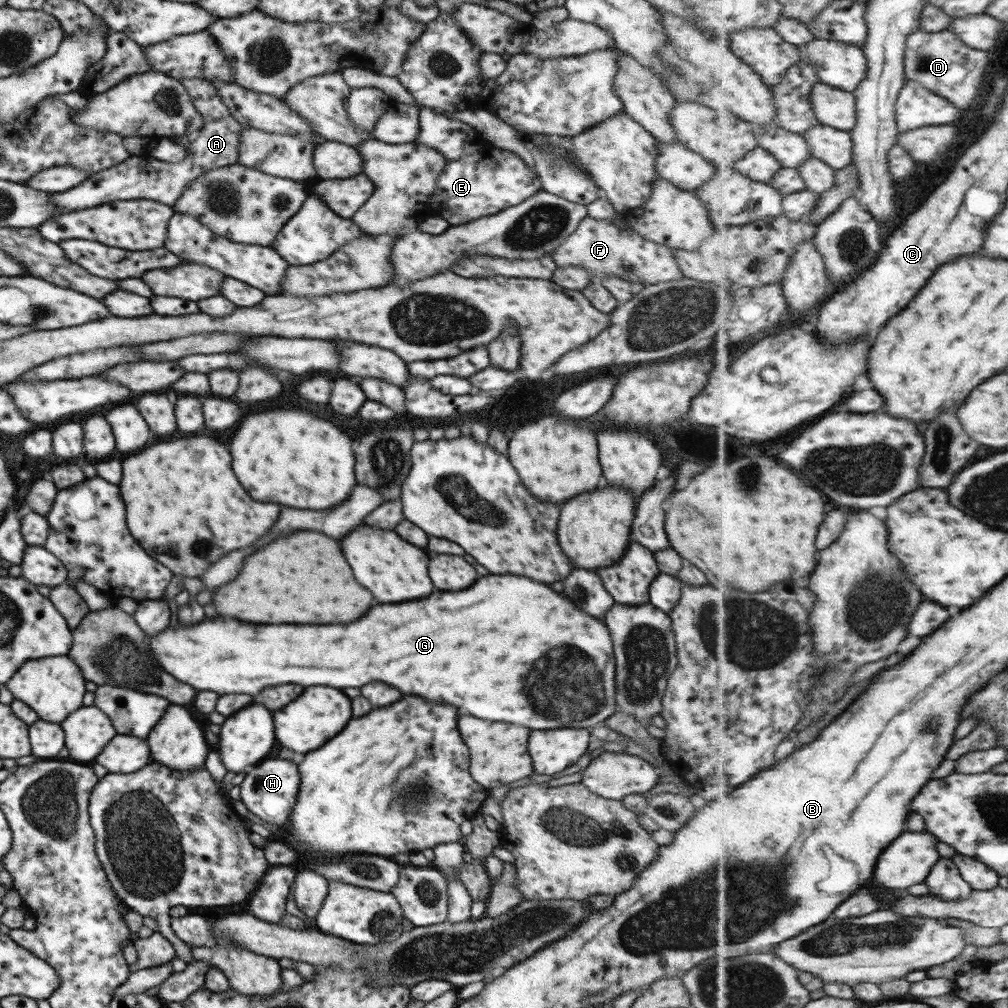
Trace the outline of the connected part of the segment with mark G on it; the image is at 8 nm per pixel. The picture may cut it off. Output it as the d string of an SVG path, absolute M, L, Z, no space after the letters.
M487 574L479 580L473 582L473 586L459 590L459 592L431 592L427 598L423 600L415 600L415 602L401 602L401 604L375 604L373 608L369 608L369 612L365 616L361 616L361 620L349 622L347 626L343 624L331 624L331 626L291 626L291 624L247 624L247 622L239 622L233 618L211 618L211 620L201 620L193 626L167 626L165 630L161 630L155 636L147 636L149 648L155 656L155 660L159 662L159 666L171 674L175 680L189 684L195 690L211 690L215 694L257 694L267 686L275 686L275 684L301 684L301 686L331 686L331 688L359 688L367 682L385 682L397 690L401 690L401 694L415 694L421 696L423 700L429 702L445 702L457 708L459 716L461 714L471 714L475 718L481 720L491 720L491 722L509 722L509 724L519 724L519 726L527 726L531 730L547 730L547 728L565 728L571 729L589 729L594 725L602 724L608 717L616 712L615 704L615 686L613 686L613 676L615 673L615 658L613 658L613 646L611 646L611 638L609 638L609 630L607 626L597 620L597 618L589 618L589 614L585 614L581 608L577 608L575 604L571 606L571 600L567 600L565 596L553 592L547 584L541 582L531 582L529 578L521 578L521 576L511 576L511 574Z

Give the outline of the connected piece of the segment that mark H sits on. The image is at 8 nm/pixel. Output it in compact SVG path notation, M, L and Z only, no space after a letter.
M264 758L246 770L246 774L237 788L239 788L239 802L244 804L248 819L261 819L269 824L281 825L288 820L295 804L297 790L299 790L297 766L291 760Z

